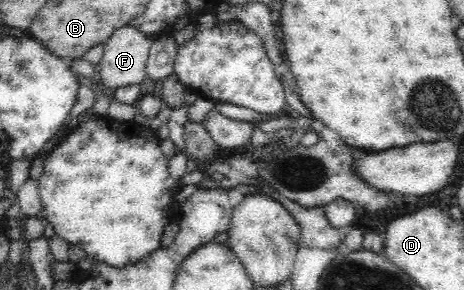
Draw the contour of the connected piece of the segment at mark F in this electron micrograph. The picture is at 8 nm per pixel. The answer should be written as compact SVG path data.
M128 24L120 27L103 45L100 78L105 88L139 84L147 75L145 68L154 37Z

